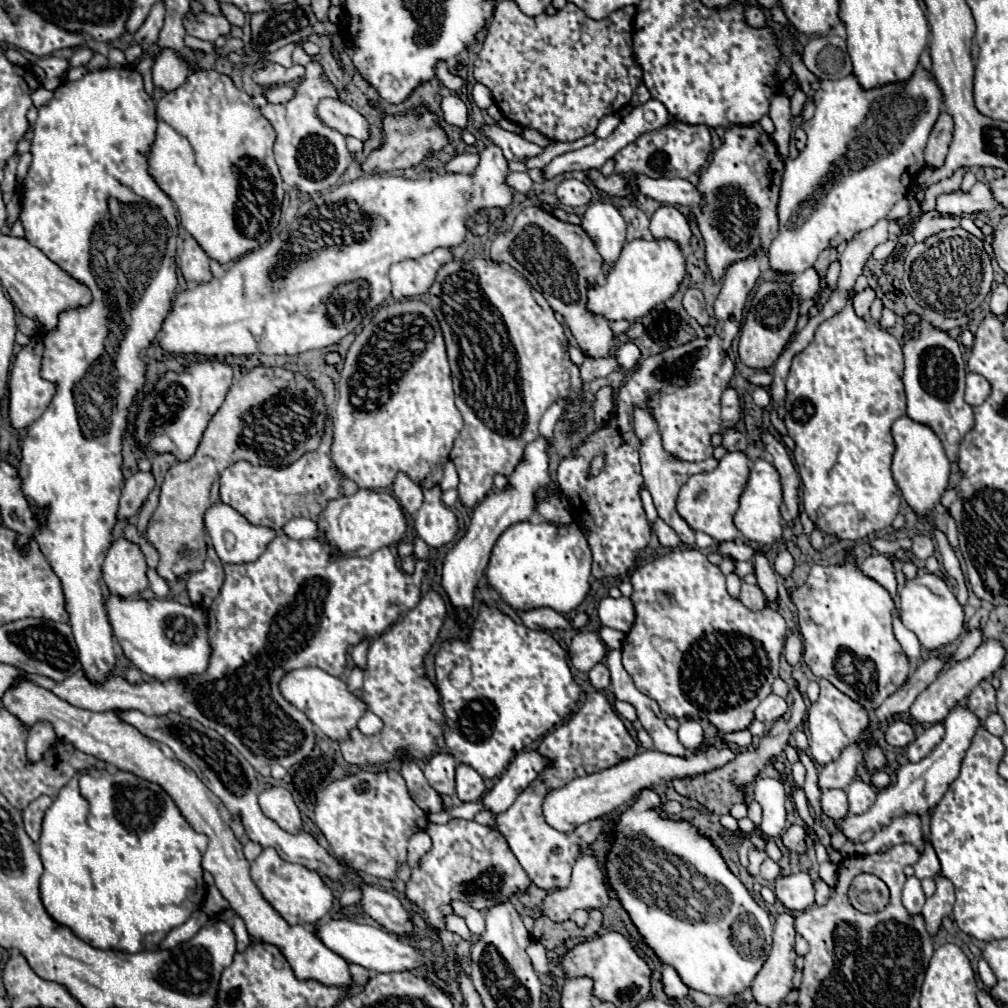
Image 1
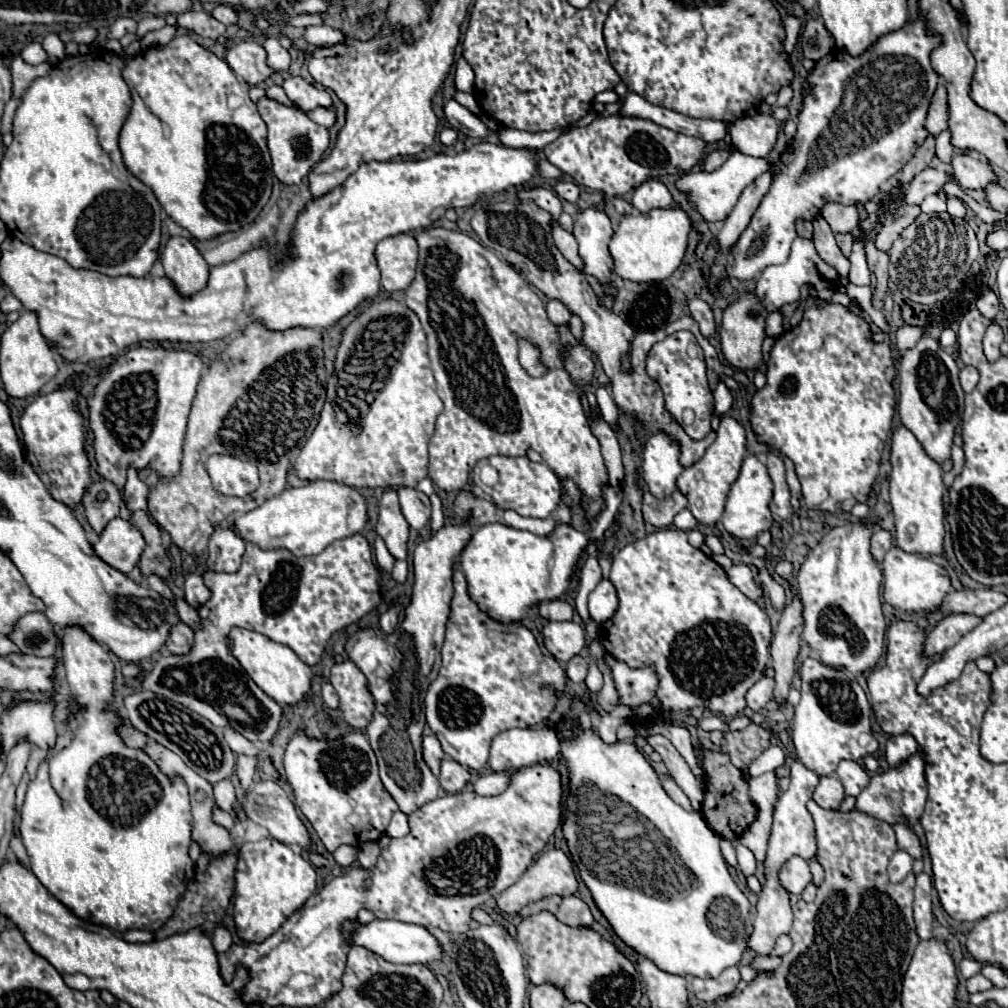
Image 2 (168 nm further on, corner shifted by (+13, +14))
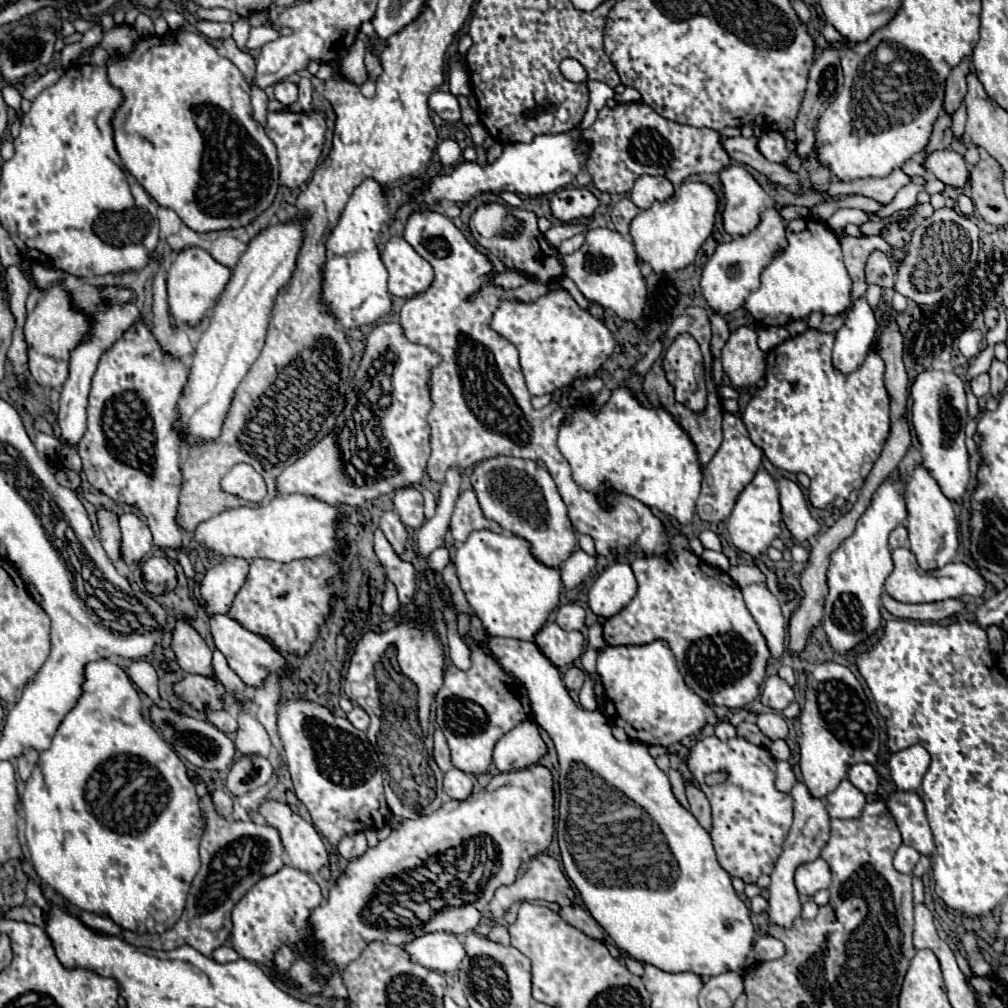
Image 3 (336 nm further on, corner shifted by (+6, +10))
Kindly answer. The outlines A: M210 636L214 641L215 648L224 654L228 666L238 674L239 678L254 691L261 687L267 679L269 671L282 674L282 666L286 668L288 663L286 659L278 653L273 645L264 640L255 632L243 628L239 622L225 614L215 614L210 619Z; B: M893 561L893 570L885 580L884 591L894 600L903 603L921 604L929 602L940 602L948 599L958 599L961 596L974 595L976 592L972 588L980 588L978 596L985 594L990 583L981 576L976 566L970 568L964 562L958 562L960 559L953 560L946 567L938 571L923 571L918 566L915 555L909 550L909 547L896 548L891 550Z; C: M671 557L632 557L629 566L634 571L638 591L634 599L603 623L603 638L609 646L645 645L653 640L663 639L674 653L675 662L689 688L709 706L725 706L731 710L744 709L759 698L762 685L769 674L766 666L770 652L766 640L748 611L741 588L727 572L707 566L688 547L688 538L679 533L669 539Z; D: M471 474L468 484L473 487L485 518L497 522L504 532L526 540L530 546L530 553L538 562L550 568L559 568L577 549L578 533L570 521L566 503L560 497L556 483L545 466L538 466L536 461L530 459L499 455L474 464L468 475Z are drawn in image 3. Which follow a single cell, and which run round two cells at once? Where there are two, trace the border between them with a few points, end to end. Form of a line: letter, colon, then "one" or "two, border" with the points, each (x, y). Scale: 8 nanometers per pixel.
A: one
B: one
C: one
D: one

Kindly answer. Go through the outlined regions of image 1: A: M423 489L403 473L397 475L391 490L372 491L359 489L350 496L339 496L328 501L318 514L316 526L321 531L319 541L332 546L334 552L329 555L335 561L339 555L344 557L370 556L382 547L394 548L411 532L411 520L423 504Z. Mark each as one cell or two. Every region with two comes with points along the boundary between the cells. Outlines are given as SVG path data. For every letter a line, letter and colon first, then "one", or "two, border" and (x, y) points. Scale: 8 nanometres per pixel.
A: two, border (390, 490), (401, 509), (409, 516)

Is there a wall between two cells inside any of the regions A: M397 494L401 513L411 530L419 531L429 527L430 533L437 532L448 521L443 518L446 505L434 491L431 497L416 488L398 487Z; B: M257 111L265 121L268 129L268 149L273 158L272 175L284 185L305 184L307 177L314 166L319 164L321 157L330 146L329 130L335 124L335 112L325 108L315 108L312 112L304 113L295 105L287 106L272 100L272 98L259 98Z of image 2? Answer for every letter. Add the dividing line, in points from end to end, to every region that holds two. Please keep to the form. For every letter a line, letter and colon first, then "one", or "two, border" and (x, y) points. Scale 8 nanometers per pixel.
A: two, border (430, 497), (431, 514), (429, 526)
B: two, border (305, 114), (316, 122), (327, 128)

